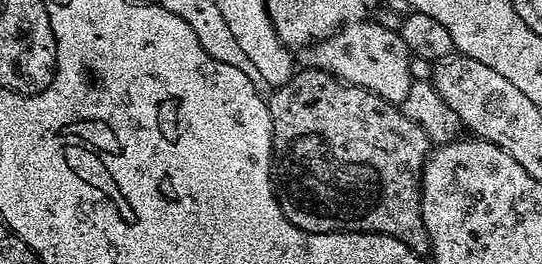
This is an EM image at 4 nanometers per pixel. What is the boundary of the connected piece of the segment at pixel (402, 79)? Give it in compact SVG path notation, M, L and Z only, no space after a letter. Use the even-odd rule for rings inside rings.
M373 19L347 22L329 36L311 43L303 52L306 52L300 56L303 65L329 72L341 83L367 88L369 92L382 96L389 104L400 106L408 95L412 83L412 57L408 46L404 46L402 35L374 23Z

